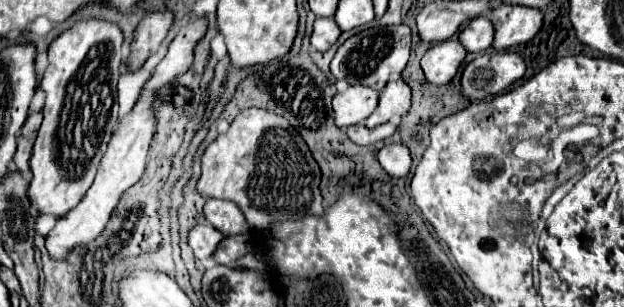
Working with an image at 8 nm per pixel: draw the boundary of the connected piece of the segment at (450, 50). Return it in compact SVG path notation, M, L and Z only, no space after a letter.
M457 38L443 40L439 44L433 44L425 52L425 56L421 60L421 68L429 82L449 84L453 80L453 76L457 74L461 62L465 60L465 56L467 56L467 50L461 46L461 42Z

